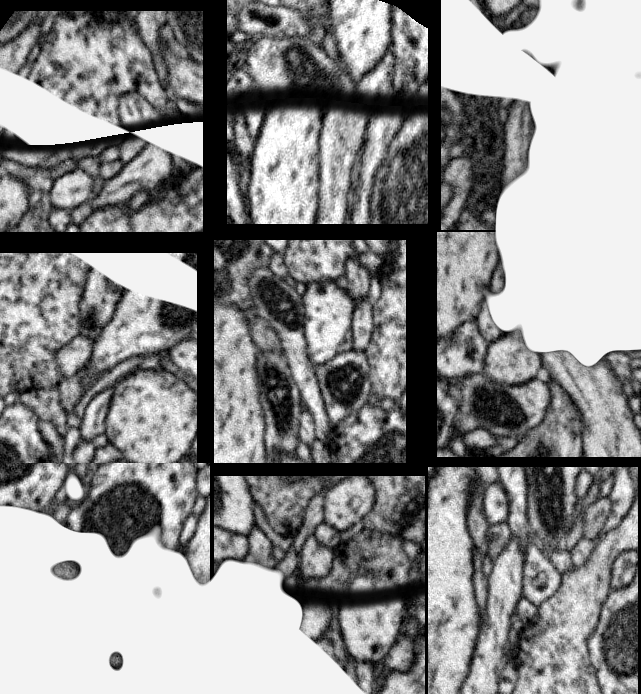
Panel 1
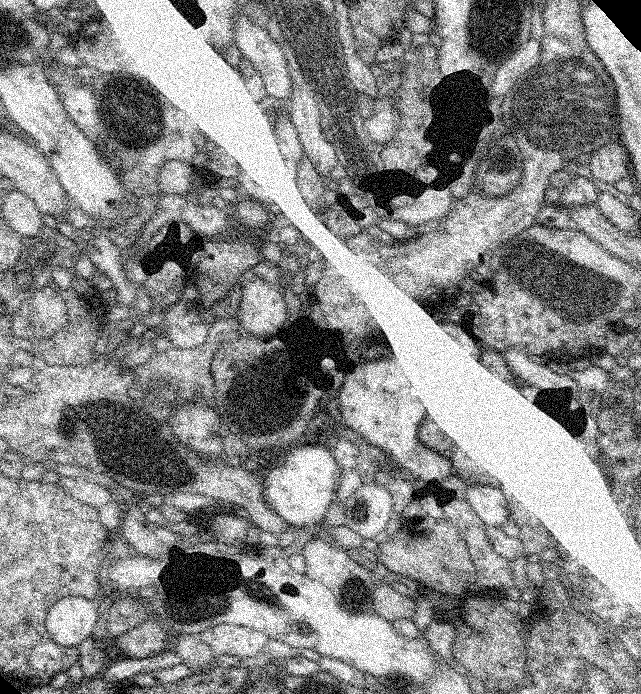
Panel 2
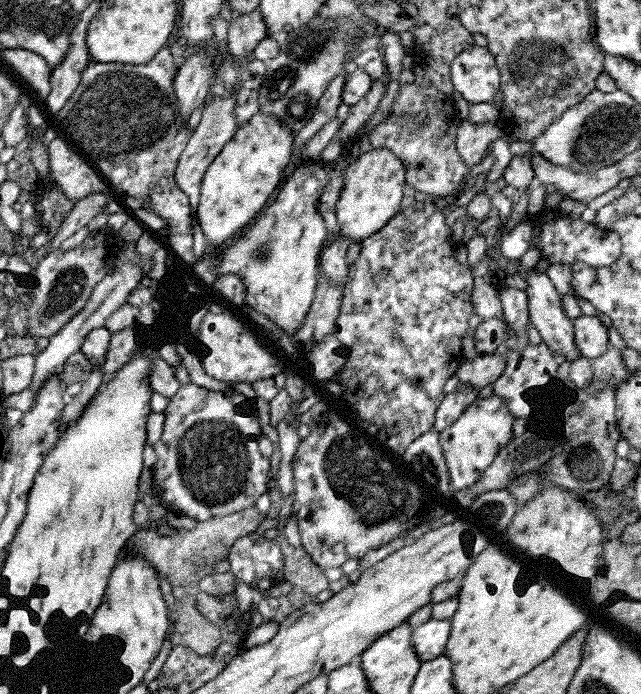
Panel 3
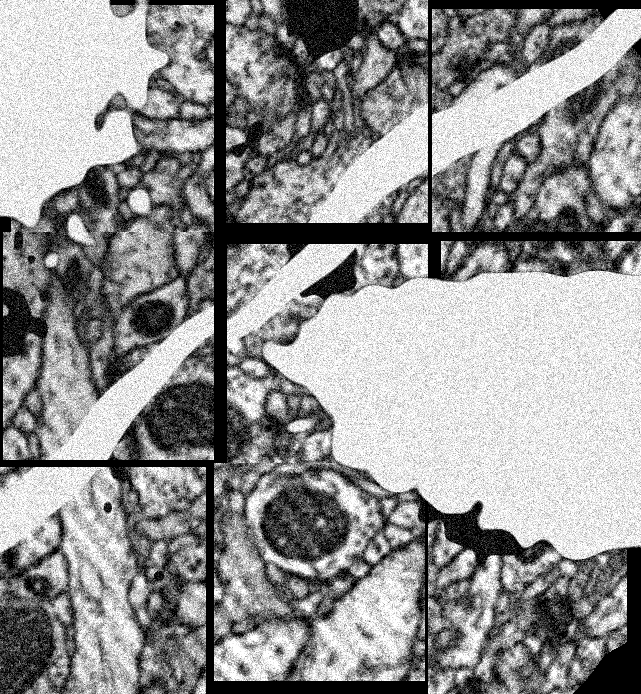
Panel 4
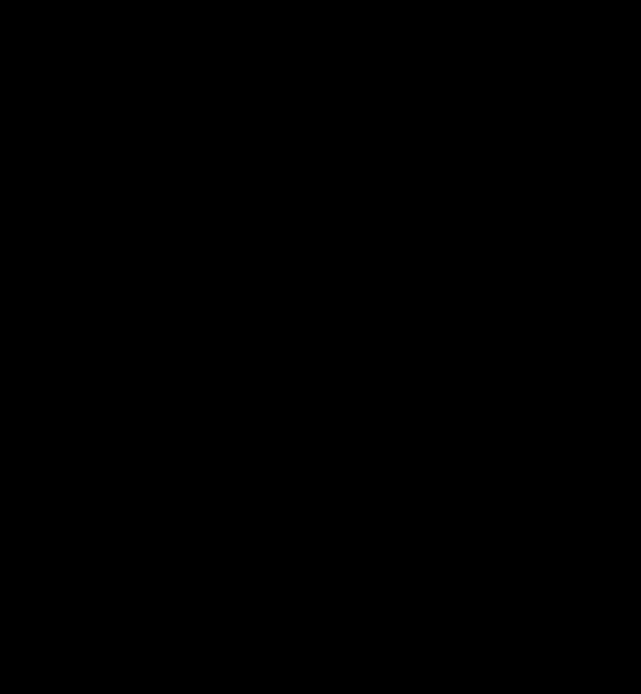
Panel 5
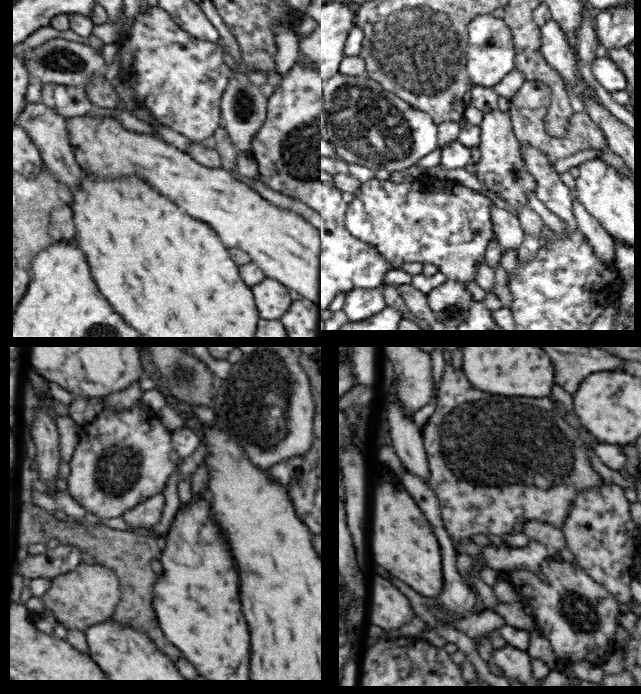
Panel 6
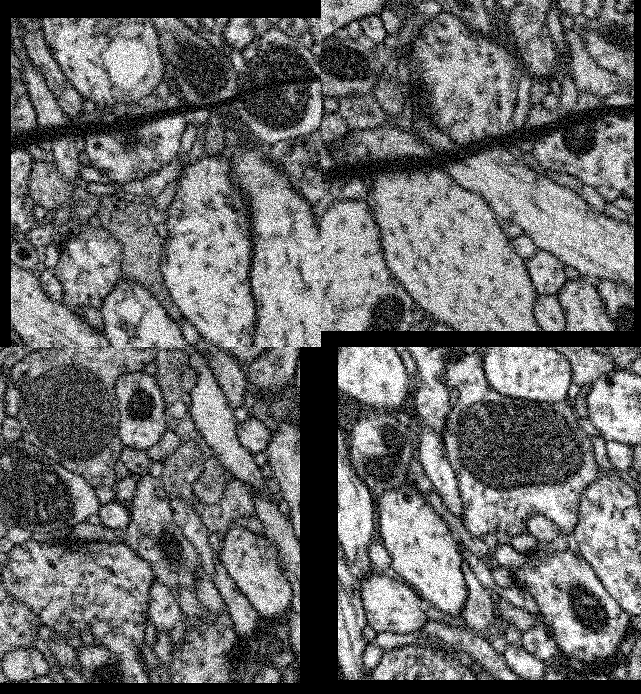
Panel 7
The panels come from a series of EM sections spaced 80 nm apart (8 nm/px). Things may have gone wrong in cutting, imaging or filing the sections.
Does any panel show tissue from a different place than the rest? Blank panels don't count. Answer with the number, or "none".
2

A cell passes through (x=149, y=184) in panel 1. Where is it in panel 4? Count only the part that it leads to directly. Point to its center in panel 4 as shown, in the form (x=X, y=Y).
(x=178, y=135)

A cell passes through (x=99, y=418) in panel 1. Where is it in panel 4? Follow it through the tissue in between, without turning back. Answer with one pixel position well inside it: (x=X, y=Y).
(x=317, y=445)

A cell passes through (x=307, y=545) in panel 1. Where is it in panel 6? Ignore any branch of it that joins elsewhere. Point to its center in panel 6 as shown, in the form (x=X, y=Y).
(x=500, y=169)

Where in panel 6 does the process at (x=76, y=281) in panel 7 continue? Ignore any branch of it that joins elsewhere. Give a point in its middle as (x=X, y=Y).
(x=84, y=597)

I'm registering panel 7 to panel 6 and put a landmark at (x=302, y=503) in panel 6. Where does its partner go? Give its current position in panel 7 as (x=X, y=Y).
(x=308, y=172)

